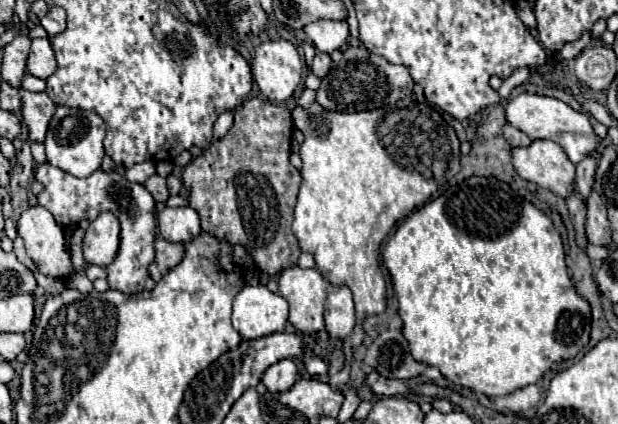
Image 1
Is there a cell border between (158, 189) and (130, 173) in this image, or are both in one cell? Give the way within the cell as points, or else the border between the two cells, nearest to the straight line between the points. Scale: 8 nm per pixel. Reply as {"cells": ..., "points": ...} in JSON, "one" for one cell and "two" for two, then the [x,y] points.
{"cells":"two","points":[[144,185],[144,183],[151,176],[153,176],[153,174],[156,173]]}

